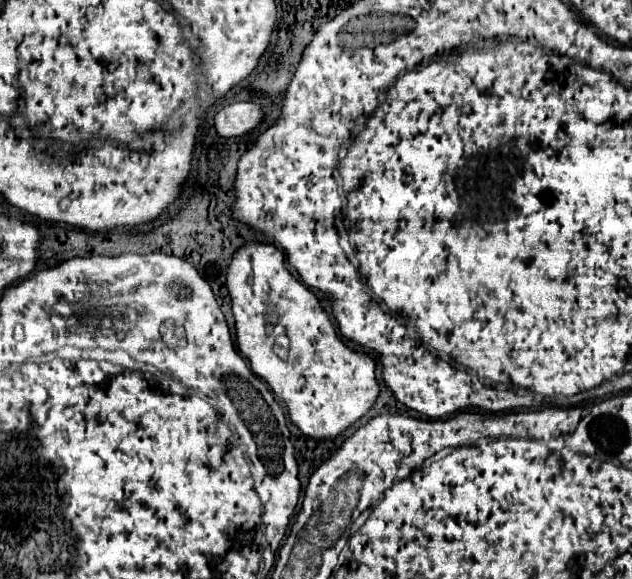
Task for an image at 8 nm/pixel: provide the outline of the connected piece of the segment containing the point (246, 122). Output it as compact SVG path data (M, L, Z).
M235 102L215 114L215 130L223 138L243 136L263 118L263 110L251 102Z

